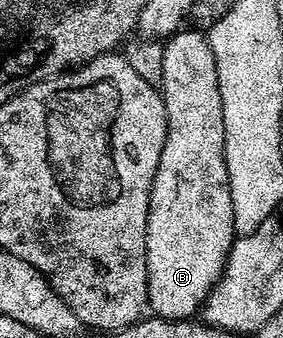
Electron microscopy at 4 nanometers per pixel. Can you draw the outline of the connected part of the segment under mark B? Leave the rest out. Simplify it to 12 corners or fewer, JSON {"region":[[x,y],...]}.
{"region":[[166,39],[147,304],[191,320],[237,237],[217,60]]}

